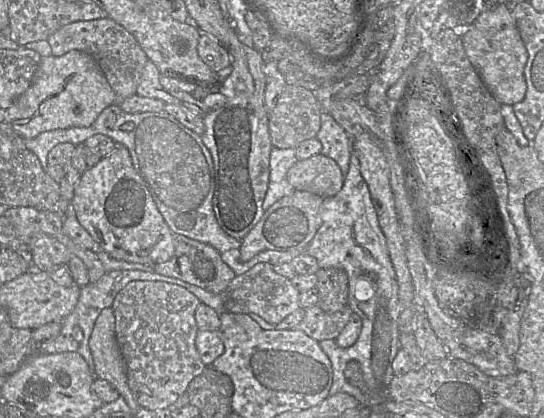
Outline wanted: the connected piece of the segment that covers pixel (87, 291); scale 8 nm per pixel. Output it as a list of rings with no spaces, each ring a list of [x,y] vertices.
[[[123,270],[106,272],[105,275],[95,283],[89,283],[81,288],[80,296],[74,310],[62,321],[62,328],[58,337],[49,344],[45,344],[38,354],[50,355],[64,352],[76,352],[82,356],[88,365],[93,380],[97,379],[95,367],[89,349],[89,338],[94,328],[95,321],[101,311],[112,306],[117,294],[131,281],[164,281],[179,285],[188,289],[201,303],[208,305],[218,311],[223,310],[223,296],[215,295],[201,287],[189,284],[183,280],[161,275],[155,271]]]

